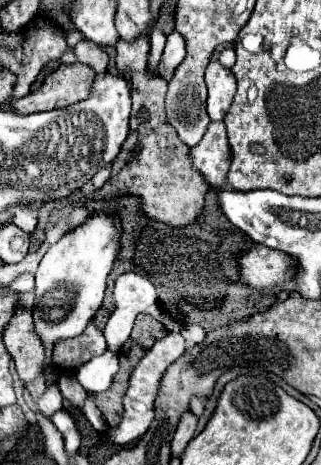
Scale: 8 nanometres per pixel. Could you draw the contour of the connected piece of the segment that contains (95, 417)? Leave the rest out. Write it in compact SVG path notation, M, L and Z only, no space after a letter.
M88 394L82 412L84 412L84 416L88 418L88 422L94 426L94 430L98 430L98 432L106 432L106 430L108 430L104 418L102 418L102 414L100 414L100 410L96 408L96 404L94 404L94 400L92 400L92 394Z

